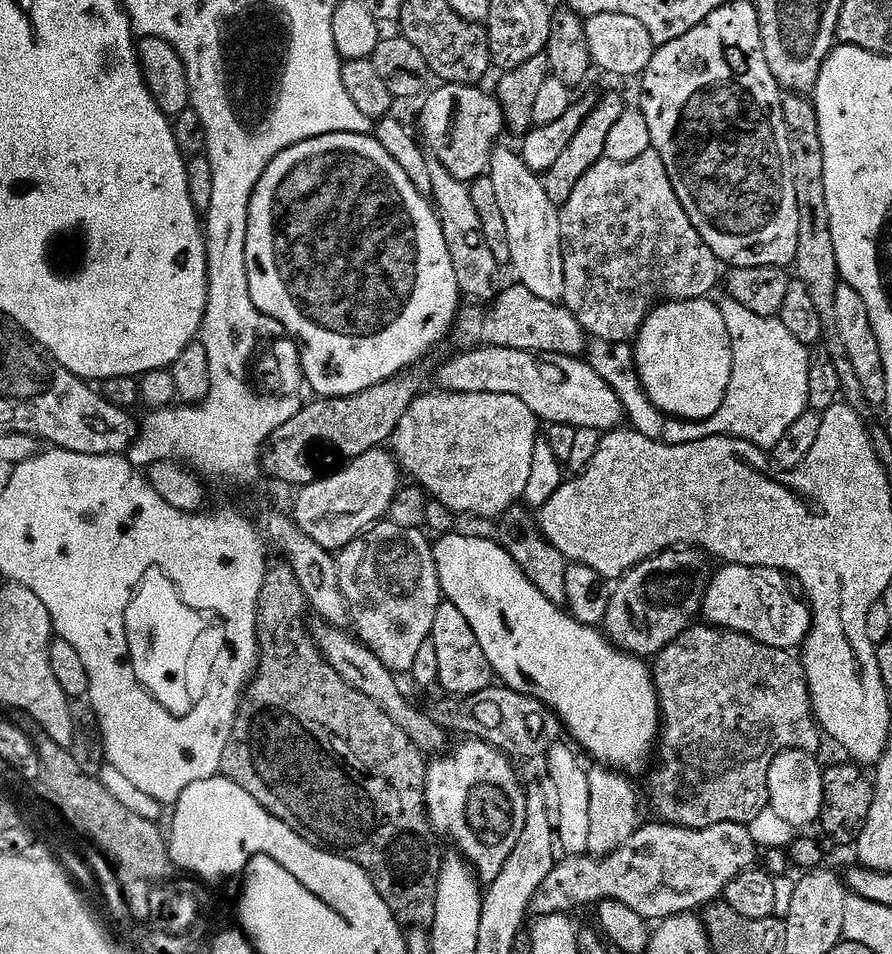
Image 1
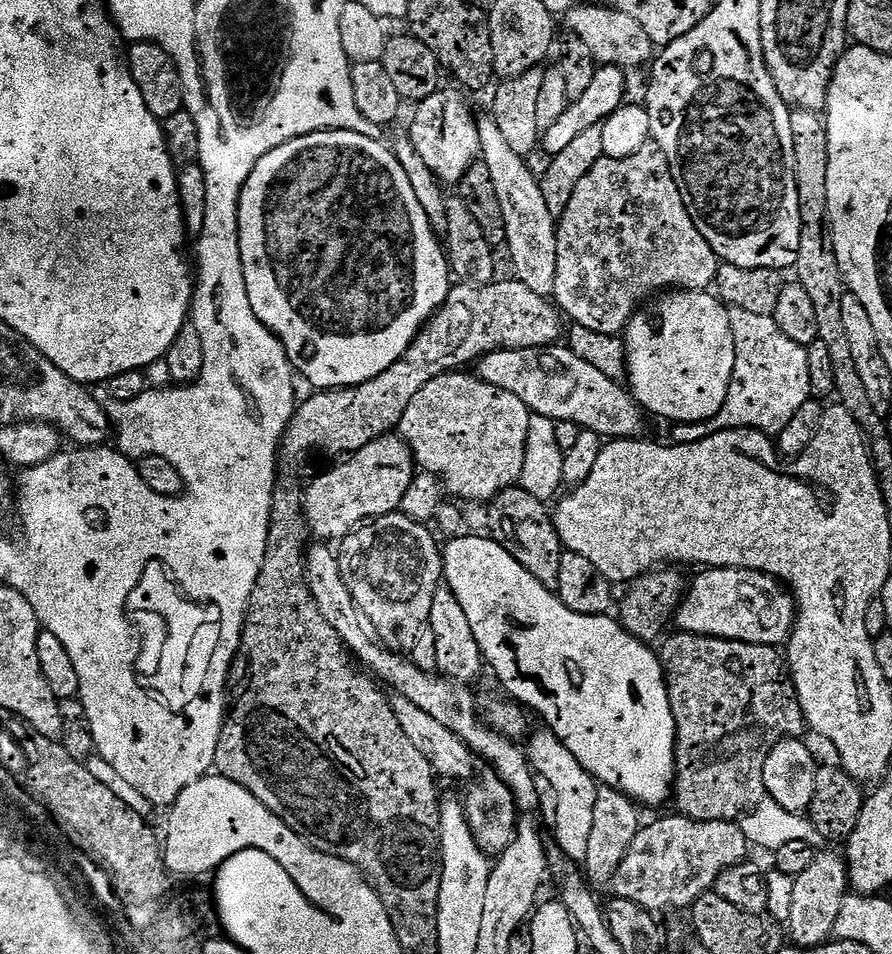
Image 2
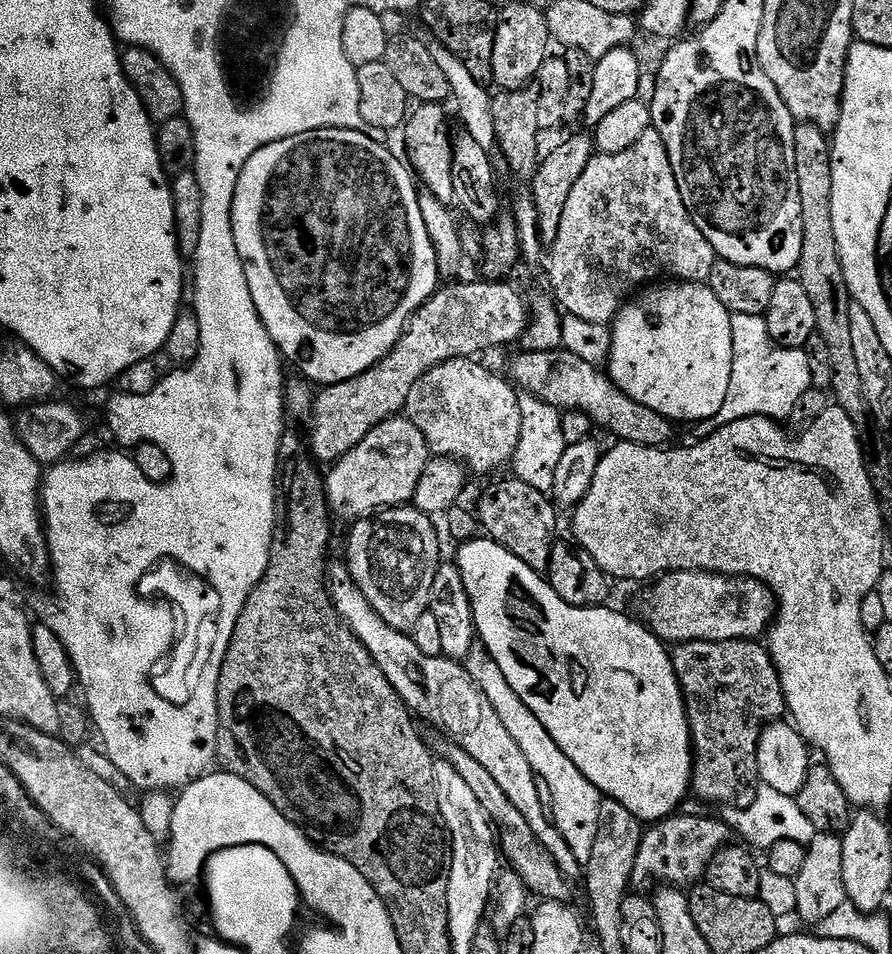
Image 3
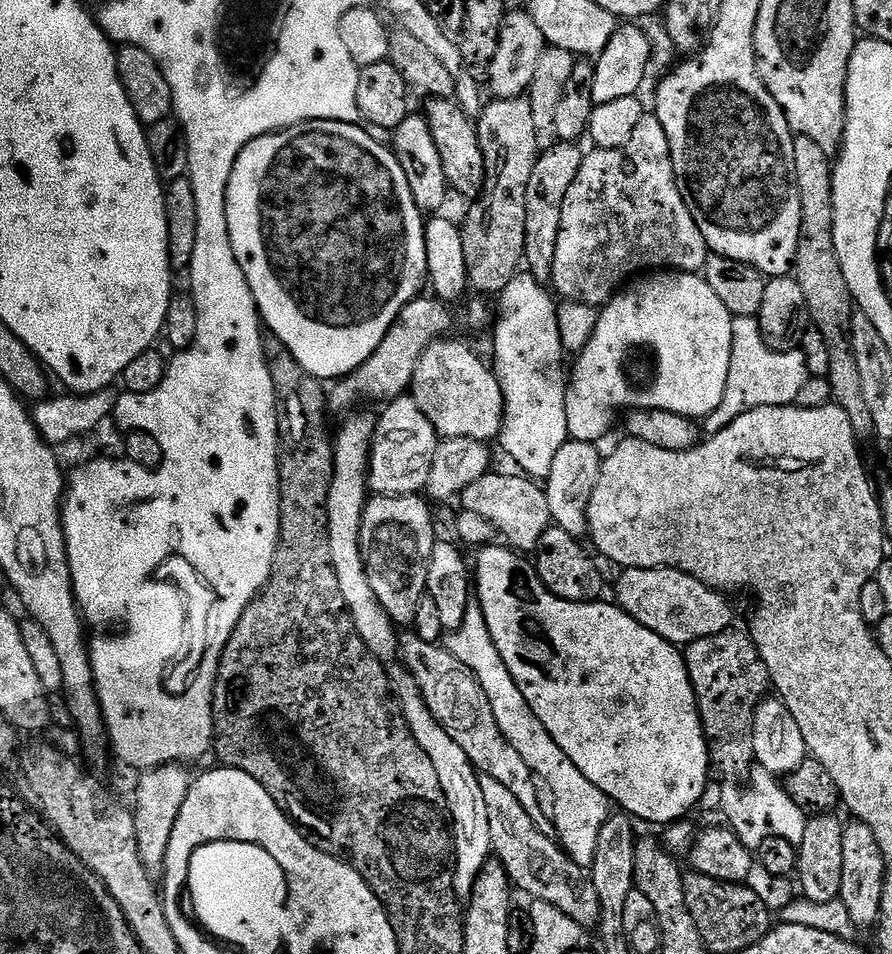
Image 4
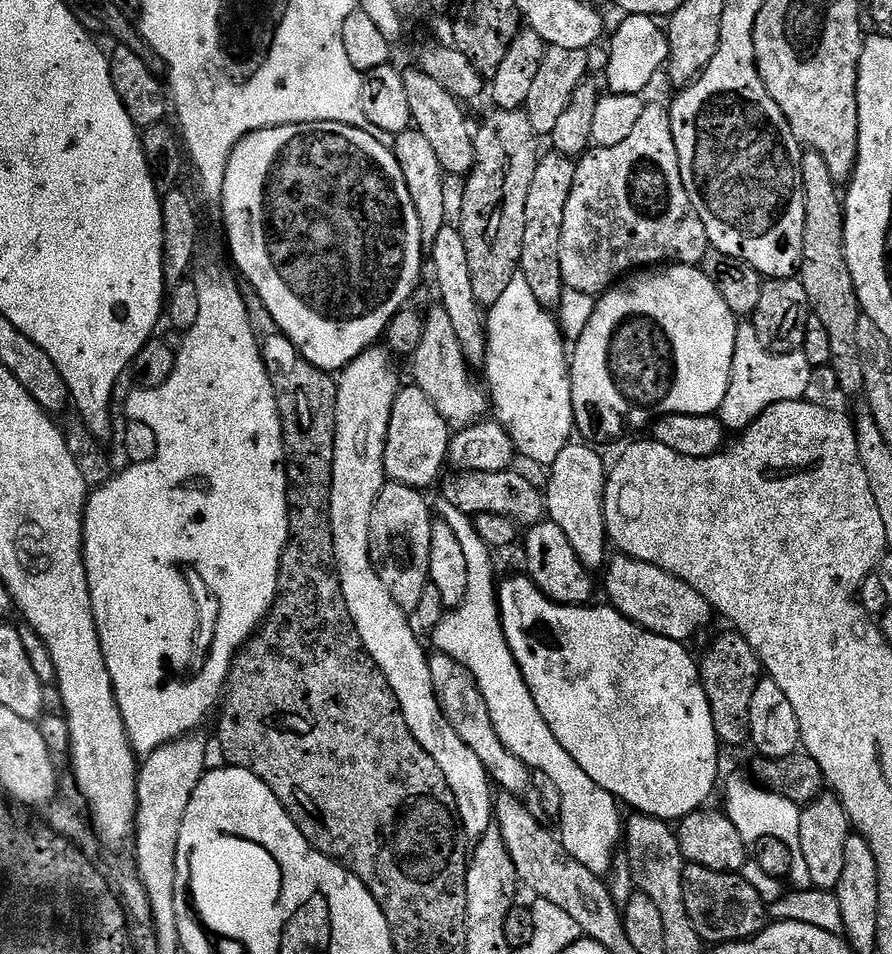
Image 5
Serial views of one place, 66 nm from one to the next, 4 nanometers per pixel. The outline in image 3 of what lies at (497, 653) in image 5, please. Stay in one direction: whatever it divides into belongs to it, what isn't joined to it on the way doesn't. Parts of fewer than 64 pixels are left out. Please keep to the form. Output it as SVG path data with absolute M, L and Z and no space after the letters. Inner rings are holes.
M473 647L470 657L470 668L474 673L476 681L482 686L486 698L498 710L498 718L502 718L502 726L510 730L510 735L514 737L514 742L518 742L522 754L526 754L526 762L535 770L537 776L546 778L550 782L551 793L553 794L553 806L550 809L551 820L561 831L570 850L574 852L575 858L583 866L588 865L591 858L591 850L594 847L595 836L598 834L600 824L600 806L602 794L591 782L566 758L566 754L550 738L546 726L538 722L538 718L522 702L518 694L510 688L510 682L502 674L498 662L492 660L491 656L483 647Z

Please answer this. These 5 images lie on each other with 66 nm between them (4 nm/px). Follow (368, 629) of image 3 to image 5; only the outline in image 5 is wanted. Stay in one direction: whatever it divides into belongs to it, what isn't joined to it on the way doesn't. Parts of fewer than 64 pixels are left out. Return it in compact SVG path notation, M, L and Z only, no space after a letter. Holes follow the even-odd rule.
M441 652L429 655L428 665L436 697L450 726L454 726L454 730L458 730L458 738L462 738L462 742L466 742L466 746L470 746L470 750L474 750L474 754L478 754L478 762L482 762L482 766L488 771L493 785L497 789L508 792L511 796L527 797L527 792L533 791L533 769L523 764L514 754L510 754L510 750L506 750L502 738L498 738L498 730L494 730L494 718L490 714L488 703L474 674L470 670L466 670L466 666L462 666L462 662Z

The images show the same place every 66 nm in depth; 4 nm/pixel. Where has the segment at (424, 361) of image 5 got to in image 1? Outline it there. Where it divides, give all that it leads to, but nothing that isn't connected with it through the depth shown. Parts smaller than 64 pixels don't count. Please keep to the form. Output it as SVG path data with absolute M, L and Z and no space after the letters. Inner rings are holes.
M435 390L429 396L424 394L417 395L412 405L406 410L406 414L402 414L402 422L398 422L398 426L394 430L390 441L391 451L394 453L397 464L405 473L408 472L413 476L415 483L423 488L425 493L431 499L437 500L446 506L455 514L461 516L496 516L503 517L504 513L509 511L523 497L526 490L526 482L530 482L530 470L532 469L532 459L534 458L534 450L538 443L538 432L536 436L536 427L538 421L534 413L530 410L530 406L526 406L526 402L522 402L518 398L514 398L510 394L474 394L473 392L445 392L443 390Z

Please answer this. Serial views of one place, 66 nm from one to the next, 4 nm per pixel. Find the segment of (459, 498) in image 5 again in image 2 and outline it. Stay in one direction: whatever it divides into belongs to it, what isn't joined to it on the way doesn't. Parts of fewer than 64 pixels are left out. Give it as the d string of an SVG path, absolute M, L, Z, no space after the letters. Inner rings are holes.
M513 486L498 493L487 508L489 528L487 531L491 539L497 540L513 558L522 562L522 566L526 566L526 570L530 570L530 574L534 574L534 578L542 582L542 586L555 589L564 552L549 505L534 498L534 494L530 494L524 488Z

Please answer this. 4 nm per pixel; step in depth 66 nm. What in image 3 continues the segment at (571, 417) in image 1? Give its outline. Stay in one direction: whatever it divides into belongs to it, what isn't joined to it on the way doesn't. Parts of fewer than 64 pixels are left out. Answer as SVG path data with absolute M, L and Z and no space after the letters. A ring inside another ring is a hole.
M565 350L550 352L521 351L521 356L512 364L517 380L531 396L537 396L561 410L587 412L597 429L613 432L625 444L641 444L647 448L662 448L673 443L673 421L667 420L658 410L634 402L618 386L609 380L599 367L584 362Z

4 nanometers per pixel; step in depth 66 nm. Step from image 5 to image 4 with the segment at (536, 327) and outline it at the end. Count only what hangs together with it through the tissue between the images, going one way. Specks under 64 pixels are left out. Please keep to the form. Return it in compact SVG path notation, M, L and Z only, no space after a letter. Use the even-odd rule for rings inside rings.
M524 270L517 274L506 286L506 290L499 297L498 303L504 313L496 324L496 364L494 371L496 380L504 394L504 427L498 437L499 443L504 443L508 456L517 464L523 475L537 481L547 481L550 470L554 466L554 458L558 450L568 443L566 380L560 377L556 367L560 359L566 356L562 338L559 332L559 318L557 316L557 301L552 301L553 293L547 292L545 285L532 275L531 271Z

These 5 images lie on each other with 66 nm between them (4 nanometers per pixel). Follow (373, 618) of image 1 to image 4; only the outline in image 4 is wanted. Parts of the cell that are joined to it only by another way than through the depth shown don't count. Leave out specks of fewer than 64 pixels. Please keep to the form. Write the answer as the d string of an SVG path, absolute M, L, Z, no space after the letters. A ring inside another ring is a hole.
M373 495L364 507L360 542L364 550L366 571L370 582L376 585L376 597L393 624L415 625L418 606L428 591L430 562L438 539L436 524L432 521L429 501L415 496Z

